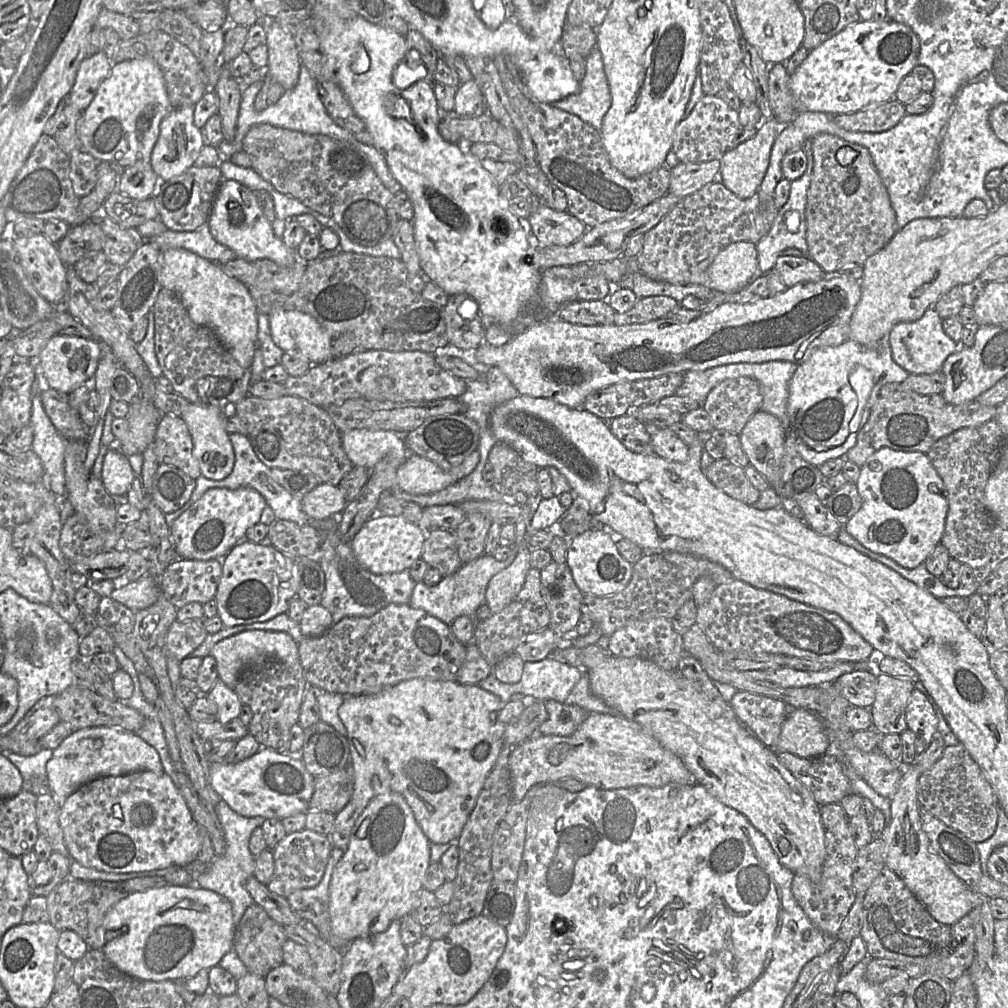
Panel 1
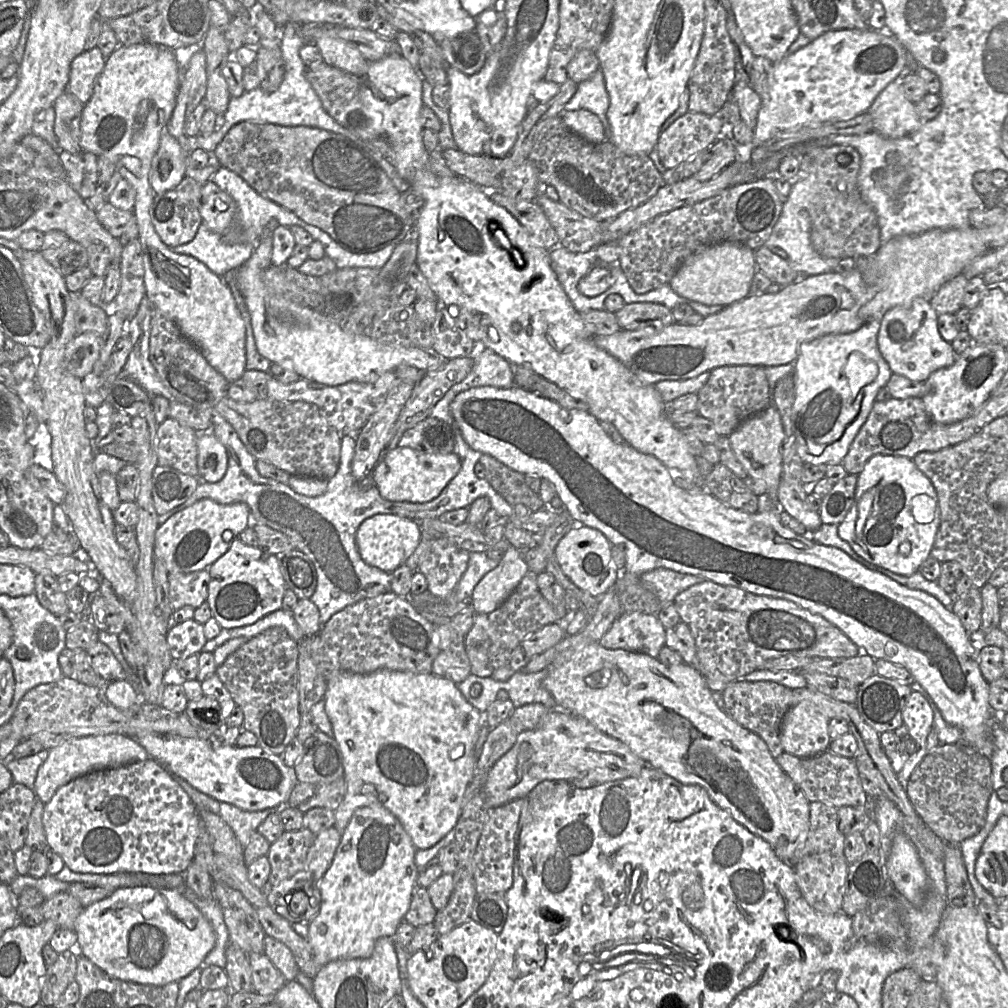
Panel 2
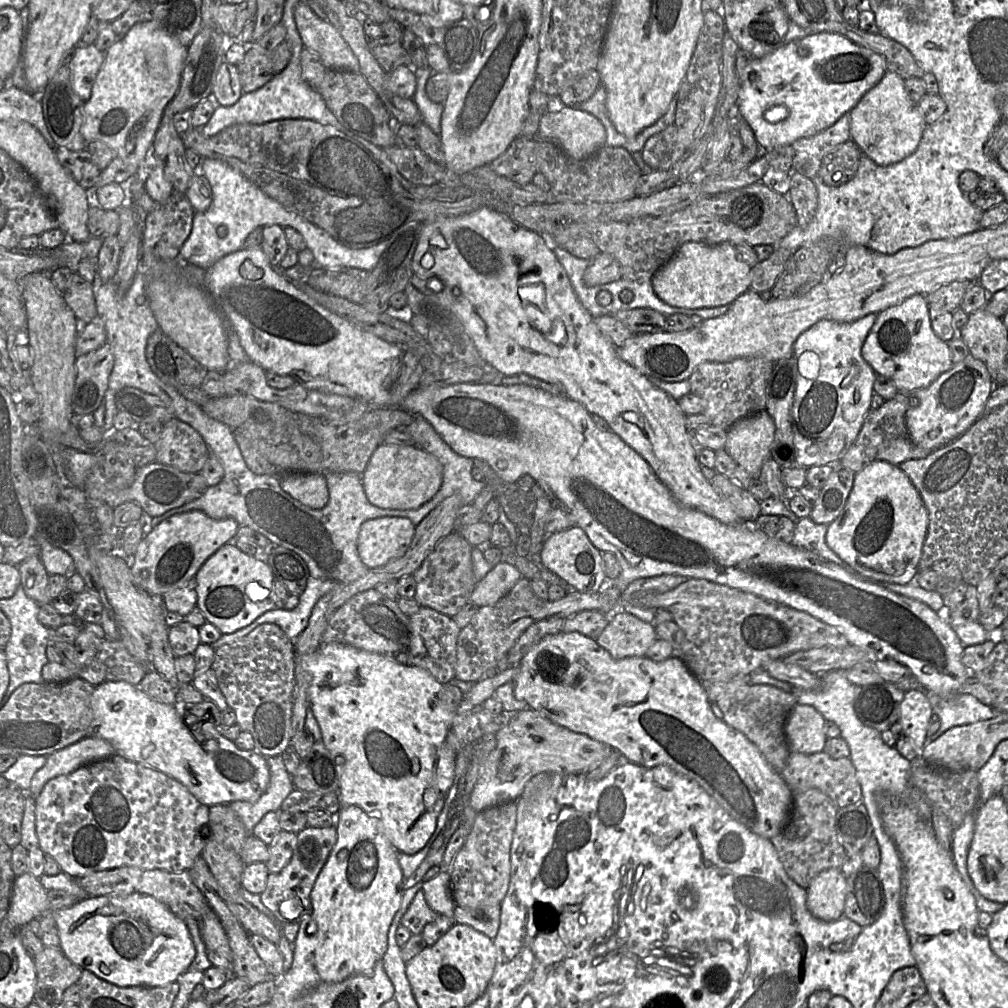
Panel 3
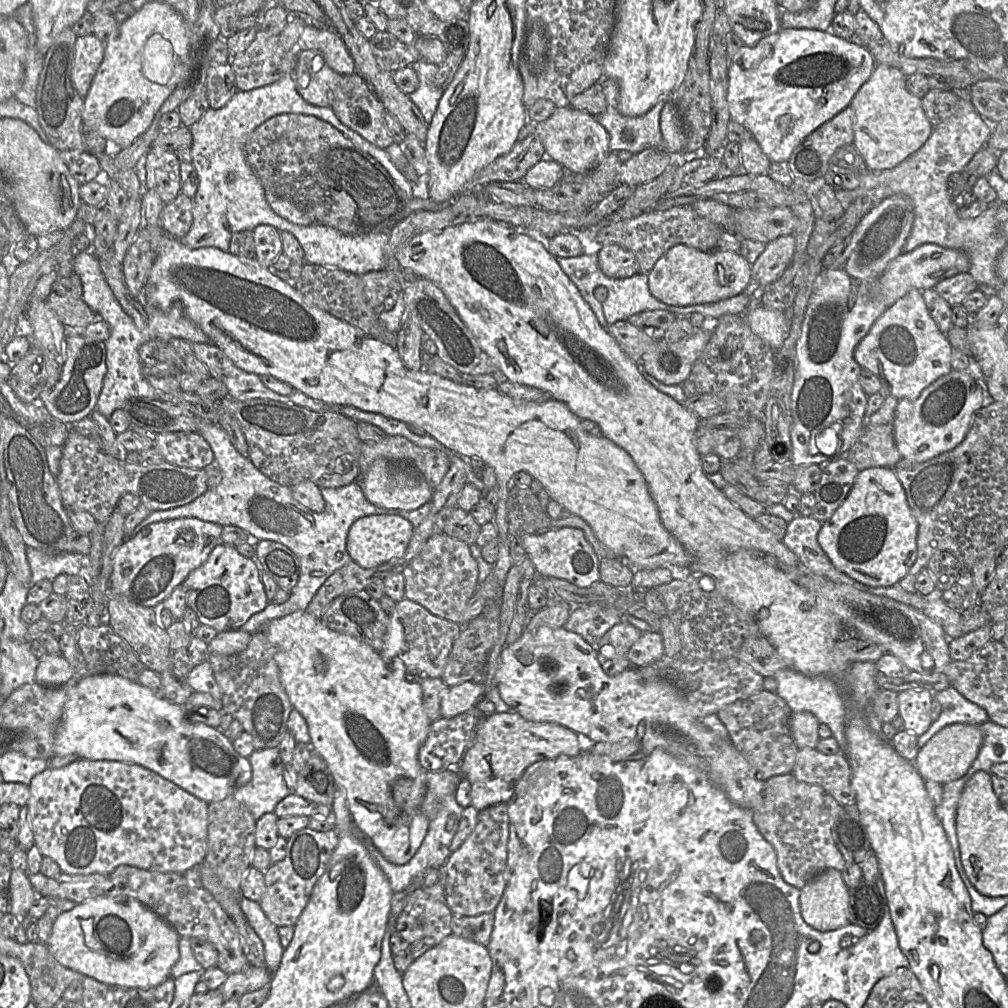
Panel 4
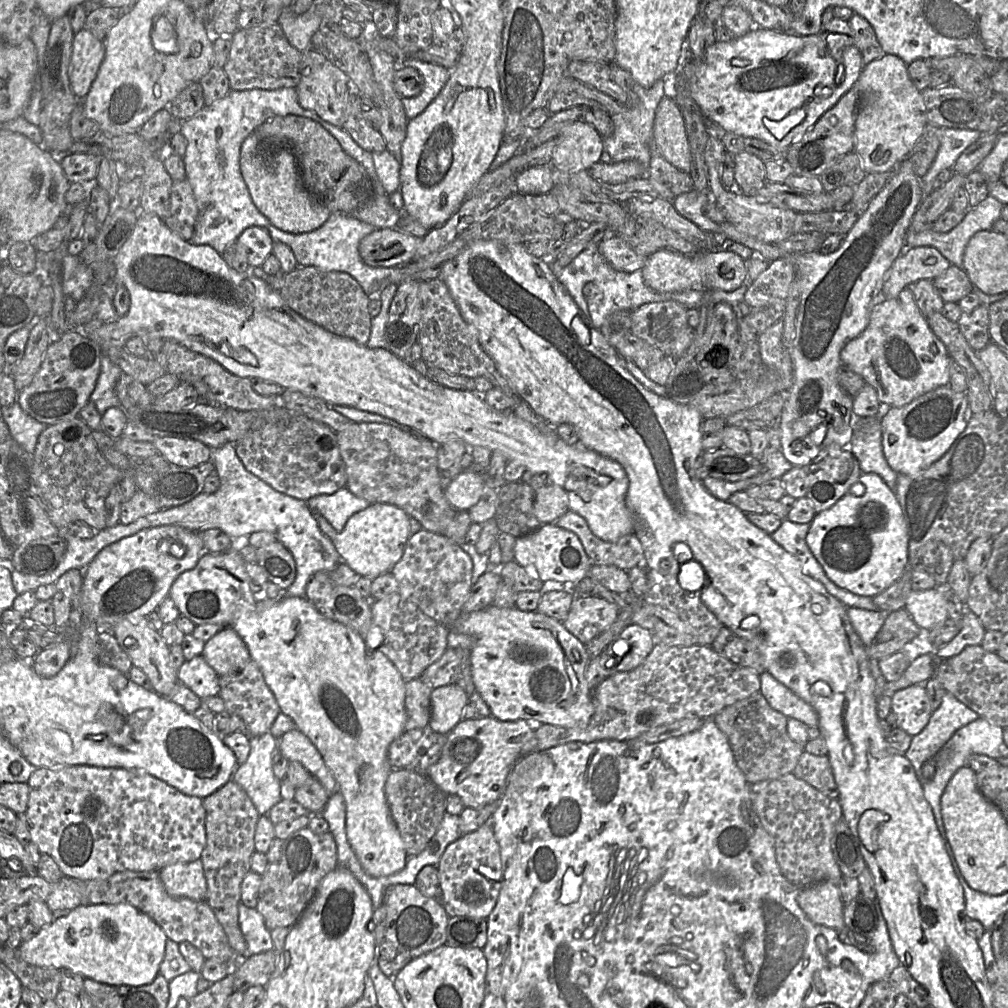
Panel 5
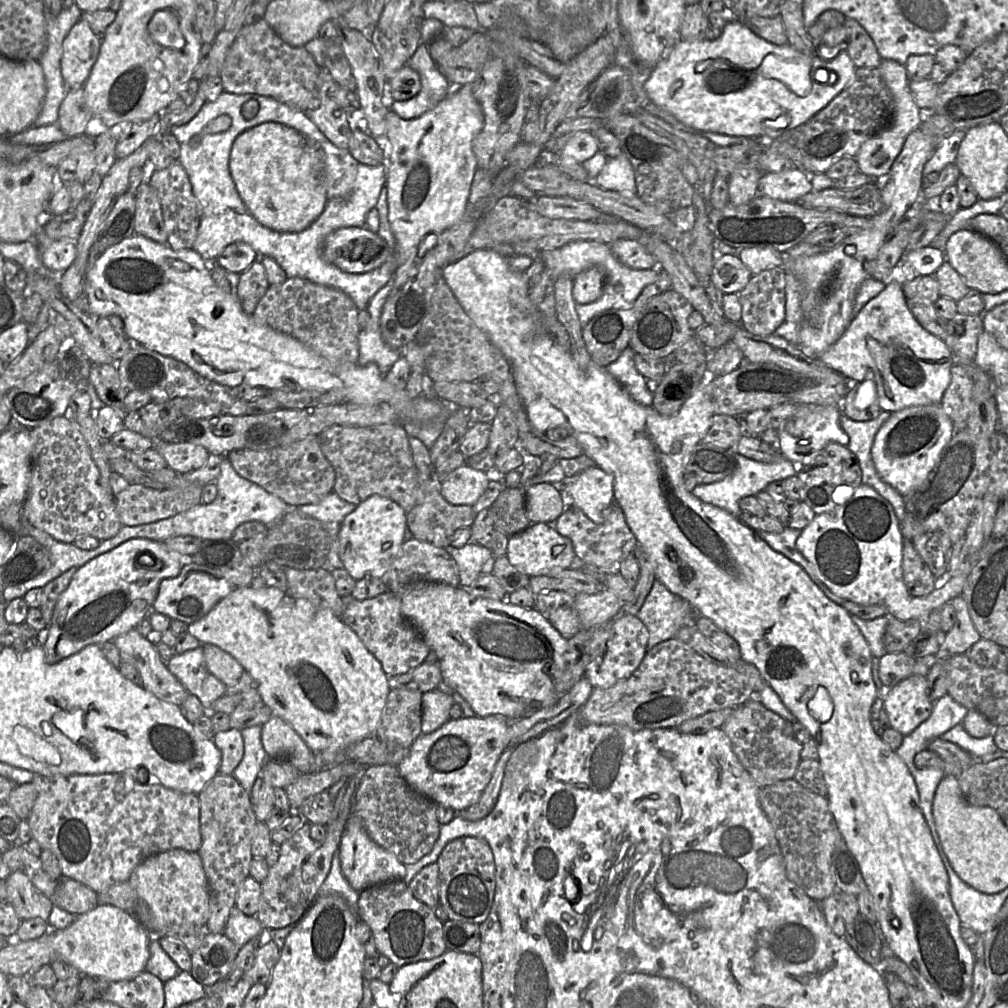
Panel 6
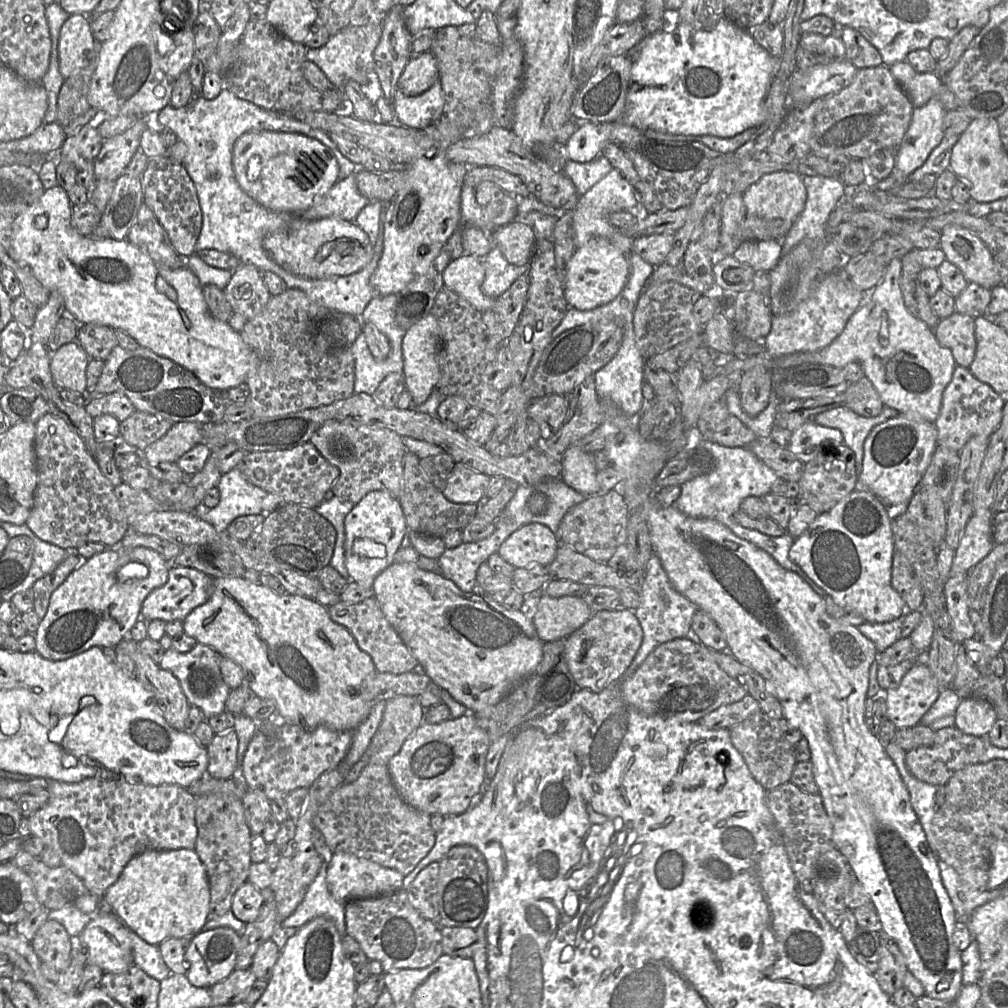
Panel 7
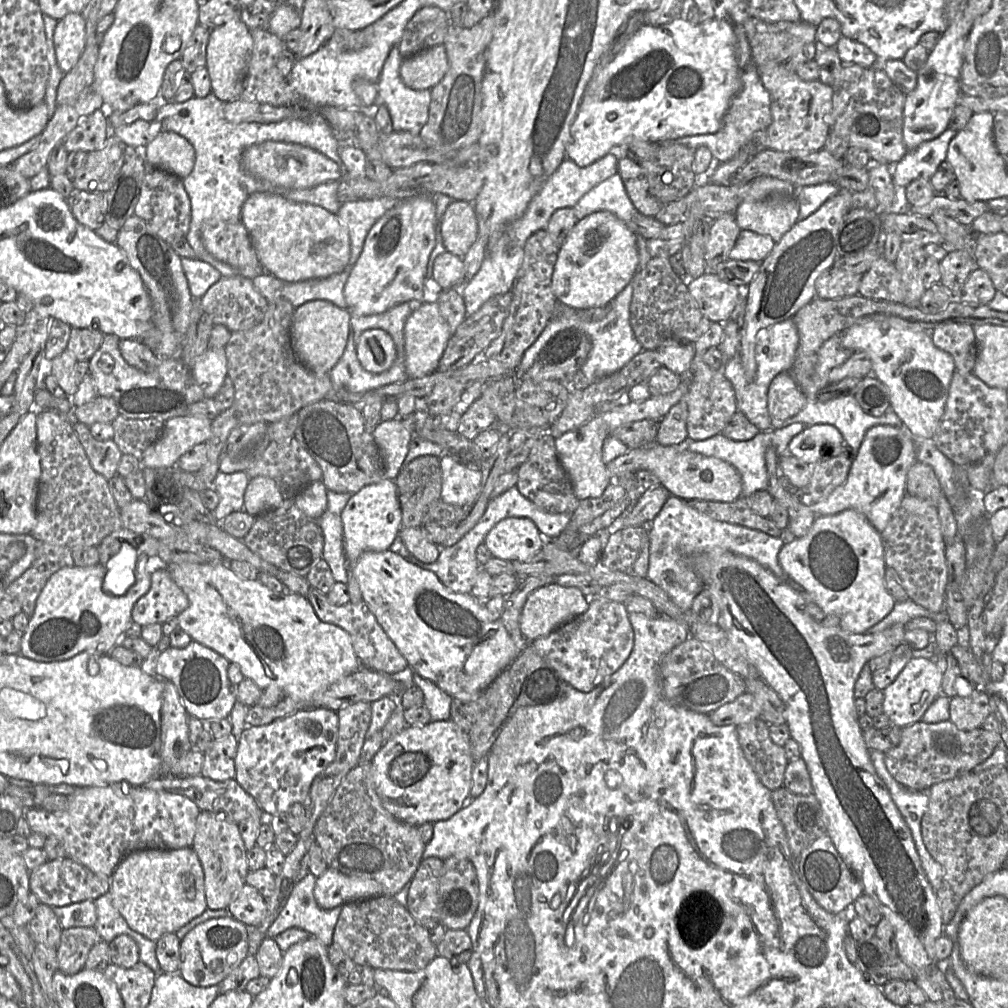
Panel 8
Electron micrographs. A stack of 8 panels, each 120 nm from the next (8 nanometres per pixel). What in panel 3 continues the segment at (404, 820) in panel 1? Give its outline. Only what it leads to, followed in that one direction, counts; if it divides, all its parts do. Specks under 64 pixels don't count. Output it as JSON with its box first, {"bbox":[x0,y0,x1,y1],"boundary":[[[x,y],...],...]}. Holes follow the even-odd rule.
{"bbox":[270,805,405,1006],"boundary":[[[356,805],[342,807],[335,817],[337,840],[311,891],[312,914],[305,915],[299,923],[290,970],[274,976],[276,989],[270,1003],[275,1006],[285,1006],[322,983],[337,983],[356,975],[373,973],[376,962],[383,958],[387,950],[389,928],[401,906],[405,880],[398,862],[399,852],[381,831],[377,817]],[[311,921],[316,923],[317,930],[307,934]]]}

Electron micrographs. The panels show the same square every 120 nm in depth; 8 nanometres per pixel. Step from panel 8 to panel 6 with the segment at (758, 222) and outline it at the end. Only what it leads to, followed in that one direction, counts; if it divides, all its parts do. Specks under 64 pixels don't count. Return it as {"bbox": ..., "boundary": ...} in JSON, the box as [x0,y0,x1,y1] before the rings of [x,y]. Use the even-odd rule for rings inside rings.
{"bbox":[758,169,812,202],"boundary":[[[802,169],[763,173],[758,183],[758,195],[795,202],[812,191],[810,176]]]}

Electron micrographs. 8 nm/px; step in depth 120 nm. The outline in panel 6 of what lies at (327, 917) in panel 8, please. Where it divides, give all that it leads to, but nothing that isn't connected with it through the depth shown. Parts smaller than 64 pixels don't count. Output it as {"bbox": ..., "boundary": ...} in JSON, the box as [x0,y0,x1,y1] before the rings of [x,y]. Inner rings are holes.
{"bbox":[317,849,359,917],"boundary":[[[338,849],[334,852],[330,871],[318,890],[317,898],[331,894],[341,896],[357,917],[357,902],[359,893],[355,891],[345,879],[342,871]]]}

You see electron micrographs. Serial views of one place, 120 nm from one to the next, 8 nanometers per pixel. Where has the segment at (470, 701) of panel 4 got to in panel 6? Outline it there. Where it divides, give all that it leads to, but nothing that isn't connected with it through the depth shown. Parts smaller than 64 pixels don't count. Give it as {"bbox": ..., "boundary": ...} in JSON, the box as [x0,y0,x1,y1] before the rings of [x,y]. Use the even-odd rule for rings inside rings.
{"bbox":[422,689,455,734],"boundary":[[[438,689],[427,691],[422,696],[422,734],[429,734],[450,720],[450,709],[455,704],[452,696]]]}

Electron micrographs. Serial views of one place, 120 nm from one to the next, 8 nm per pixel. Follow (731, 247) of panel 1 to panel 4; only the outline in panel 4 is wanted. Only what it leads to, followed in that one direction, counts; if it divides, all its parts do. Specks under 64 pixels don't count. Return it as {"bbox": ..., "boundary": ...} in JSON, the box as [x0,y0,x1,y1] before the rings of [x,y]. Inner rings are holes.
{"bbox":[648,245,751,306],"boundary":[[[687,245],[671,247],[648,272],[648,289],[657,300],[671,306],[712,303],[745,291],[751,281],[751,264],[739,253],[715,249],[702,252]]]}

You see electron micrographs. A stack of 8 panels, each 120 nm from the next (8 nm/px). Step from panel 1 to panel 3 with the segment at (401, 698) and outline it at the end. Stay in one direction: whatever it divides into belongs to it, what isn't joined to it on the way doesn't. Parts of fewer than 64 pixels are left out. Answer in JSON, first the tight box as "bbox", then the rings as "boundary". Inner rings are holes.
{"bbox":[308,643,457,855],"boundary":[[[339,643],[321,645],[317,651],[309,655],[308,671],[311,675],[311,684],[308,690],[309,709],[319,725],[321,741],[336,757],[336,763],[341,767],[338,790],[340,807],[356,805],[367,814],[377,817],[381,824],[381,831],[399,853],[408,855],[418,853],[425,847],[436,829],[437,819],[445,806],[446,796],[455,776],[457,754],[447,744],[446,737],[457,711],[448,709],[447,704],[443,702],[443,684],[422,668],[403,665],[389,657]]]}

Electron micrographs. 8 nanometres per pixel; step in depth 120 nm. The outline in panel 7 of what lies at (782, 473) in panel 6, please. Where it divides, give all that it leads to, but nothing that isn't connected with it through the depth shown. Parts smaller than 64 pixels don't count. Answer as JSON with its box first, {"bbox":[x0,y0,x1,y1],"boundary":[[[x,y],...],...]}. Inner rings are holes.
{"bbox":[673,435,780,523],"boundary":[[[692,435],[690,445],[708,450],[716,460],[715,469],[680,485],[681,493],[673,506],[691,517],[712,518],[719,523],[737,522],[734,514],[741,509],[741,502],[748,496],[763,497],[771,492],[780,477],[755,456],[748,446],[726,447],[707,438]]]}

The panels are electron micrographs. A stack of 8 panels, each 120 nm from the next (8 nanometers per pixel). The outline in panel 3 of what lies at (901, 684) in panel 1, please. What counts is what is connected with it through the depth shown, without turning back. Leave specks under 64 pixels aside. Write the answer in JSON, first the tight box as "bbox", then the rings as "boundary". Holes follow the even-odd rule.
{"bbox":[855,682,905,732],"boundary":[[[892,682],[864,685],[855,701],[860,720],[879,732],[890,730],[900,719],[900,708],[905,692]]]}

